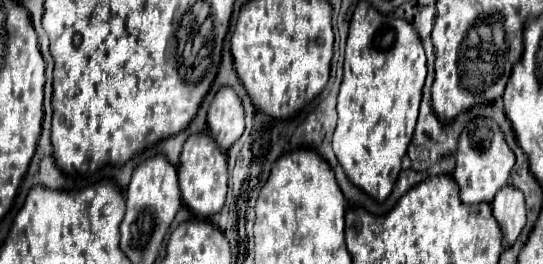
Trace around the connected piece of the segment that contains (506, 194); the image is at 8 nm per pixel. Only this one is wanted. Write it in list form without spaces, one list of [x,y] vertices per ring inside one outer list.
[[[512,184],[504,186],[494,202],[492,202],[494,218],[500,224],[502,230],[502,240],[504,246],[510,248],[512,242],[518,240],[524,224],[526,224],[526,206],[524,206],[524,196],[520,190],[516,190]]]

